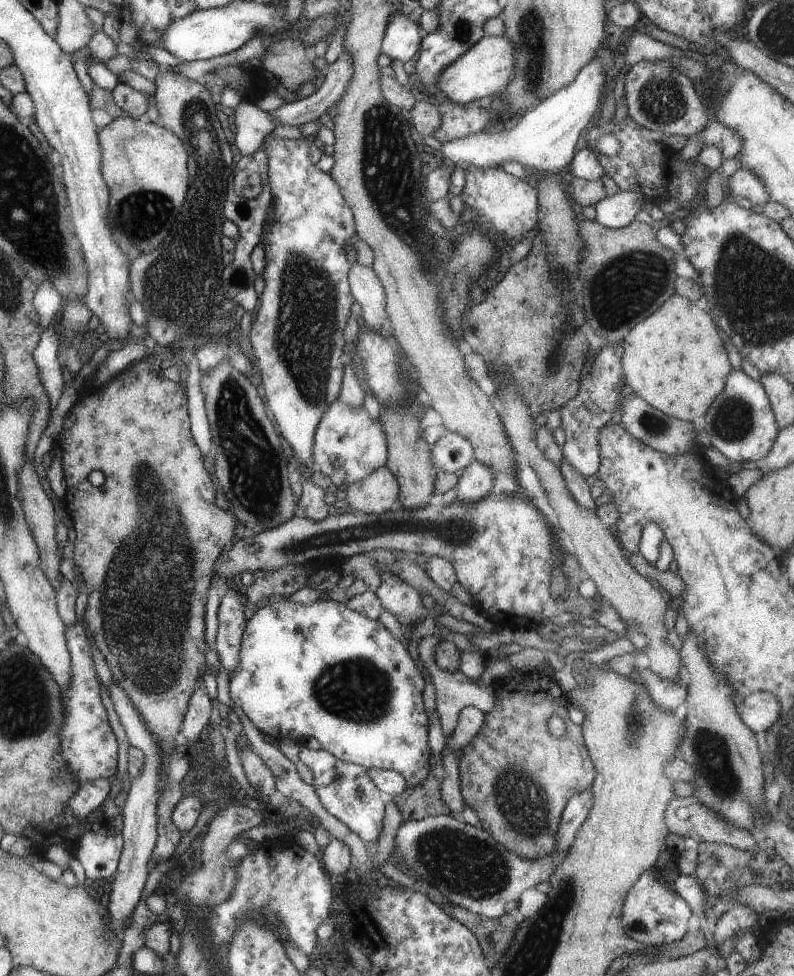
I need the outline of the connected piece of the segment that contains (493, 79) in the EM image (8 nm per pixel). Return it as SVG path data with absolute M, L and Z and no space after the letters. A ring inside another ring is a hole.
M484 35L478 42L475 42L470 50L466 50L460 58L454 58L446 70L442 70L438 78L438 90L442 94L458 104L466 105L474 100L488 101L496 92L506 88L510 80L514 78L516 70L516 58L514 58L514 46L508 38L503 36Z

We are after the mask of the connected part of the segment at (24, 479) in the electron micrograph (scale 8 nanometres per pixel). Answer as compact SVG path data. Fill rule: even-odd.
M26 460L26 464L22 466L21 474L19 475L19 488L21 502L24 504L26 522L29 523L30 530L33 531L34 542L38 546L38 556L40 556L40 568L42 572L46 574L46 578L50 580L50 584L54 587L54 590L58 590L60 580L63 575L60 572L60 561L63 559L62 551L58 548L56 539L56 532L54 526L56 526L56 516L54 514L54 504L45 490L42 489L40 484L40 476L36 473L32 462Z

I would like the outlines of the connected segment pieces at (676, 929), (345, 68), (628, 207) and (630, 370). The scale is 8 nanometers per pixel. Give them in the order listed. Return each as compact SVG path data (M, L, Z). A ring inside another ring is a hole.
M650 866L646 872L642 872L636 884L632 886L622 906L620 922L624 932L635 941L648 945L664 945L676 942L688 931L687 923L691 916L688 902L682 898L673 888L673 884L662 882L652 872L654 866Z
M344 49L341 54L342 58L338 57L335 62L328 65L323 73L323 79L310 96L292 100L270 112L270 116L278 125L300 126L317 120L342 98L342 93L348 90L348 84L354 76L354 66L348 50Z
M618 191L606 195L596 206L596 217L602 226L618 229L634 221L634 216L642 208L644 198L640 192Z
M678 294L666 300L624 338L622 372L627 390L645 400L652 408L678 420L693 423L696 418L704 416L712 401L724 390L730 370L722 332L714 324L714 319L708 316L708 308Z

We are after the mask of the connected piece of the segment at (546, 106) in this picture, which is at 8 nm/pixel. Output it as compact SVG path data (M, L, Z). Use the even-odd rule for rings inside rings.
M595 57L582 67L572 84L542 100L536 108L525 111L511 130L480 131L466 138L446 141L440 148L440 155L450 160L453 167L460 166L465 171L472 166L496 168L508 160L516 160L518 164L532 168L538 174L558 174L564 167L569 166L574 158L577 152L576 142L600 106L607 79L601 60Z

